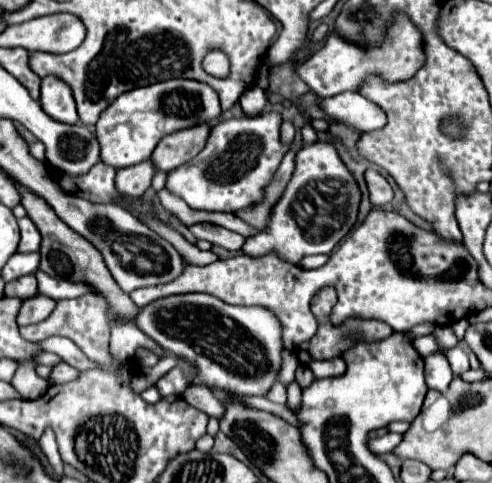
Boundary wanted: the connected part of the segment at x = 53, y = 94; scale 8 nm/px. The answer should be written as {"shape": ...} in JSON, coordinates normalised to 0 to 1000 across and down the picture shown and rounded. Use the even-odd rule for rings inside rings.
{"shape":[[[93,157],[85,166],[81,219],[110,248],[122,248],[130,257],[154,257],[159,253],[159,232],[150,219],[146,190],[142,190],[138,174],[130,174],[114,157]]]}

